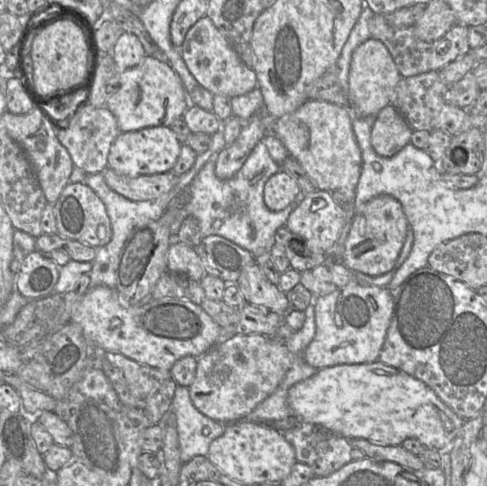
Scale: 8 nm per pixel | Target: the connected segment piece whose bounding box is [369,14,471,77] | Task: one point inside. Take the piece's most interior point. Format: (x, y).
(412, 56)

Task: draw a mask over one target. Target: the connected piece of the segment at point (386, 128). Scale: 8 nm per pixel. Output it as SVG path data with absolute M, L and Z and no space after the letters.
M390 103L380 110L371 131L371 144L379 156L392 157L410 142L413 130Z

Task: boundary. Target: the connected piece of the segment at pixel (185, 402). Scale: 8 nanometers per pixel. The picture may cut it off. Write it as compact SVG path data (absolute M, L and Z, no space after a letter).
M177 385L171 409L176 416L182 465L195 456L207 456L210 443L224 433L226 425L214 421L197 410L191 401L189 387Z

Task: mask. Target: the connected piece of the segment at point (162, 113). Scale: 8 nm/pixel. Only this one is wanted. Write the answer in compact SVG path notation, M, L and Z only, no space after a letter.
M145 56L132 68L117 72L111 80L111 94L105 104L115 116L120 132L155 126L170 127L176 119L183 118L190 106L194 105L188 99L183 82L171 64L150 56Z

